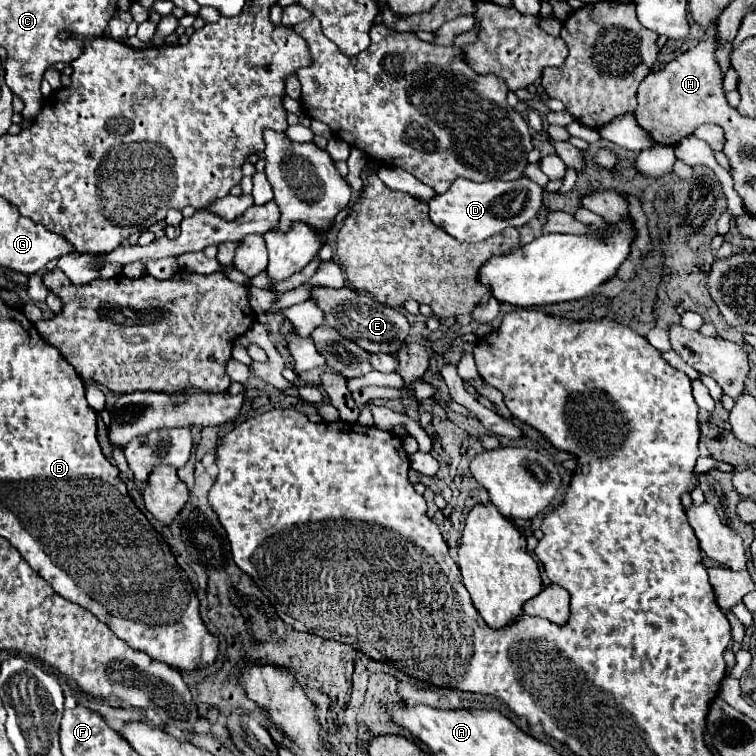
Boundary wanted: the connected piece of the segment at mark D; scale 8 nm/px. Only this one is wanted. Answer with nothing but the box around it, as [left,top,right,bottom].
[430,176,544,242]

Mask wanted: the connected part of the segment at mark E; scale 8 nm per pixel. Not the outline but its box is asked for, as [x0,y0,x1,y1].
[310,286,408,354]

